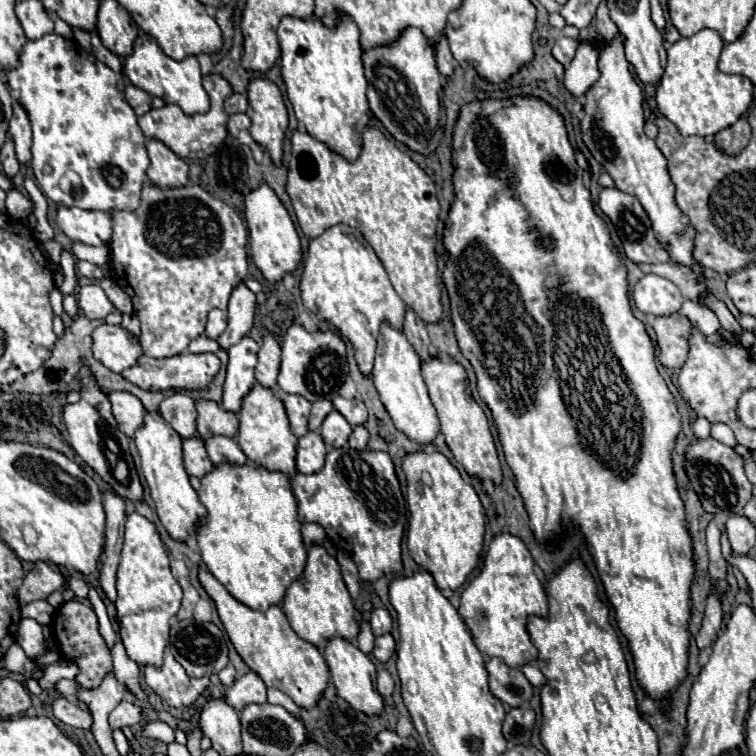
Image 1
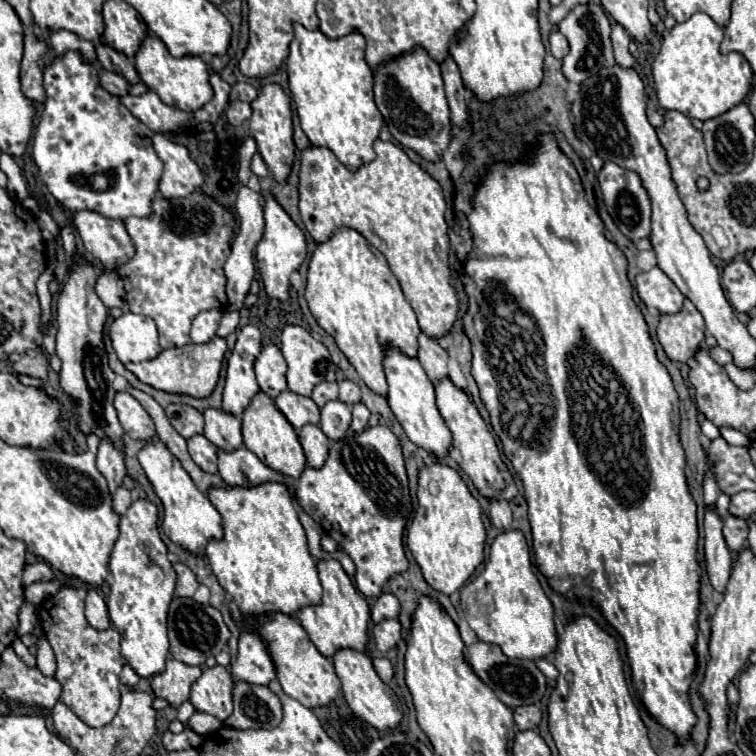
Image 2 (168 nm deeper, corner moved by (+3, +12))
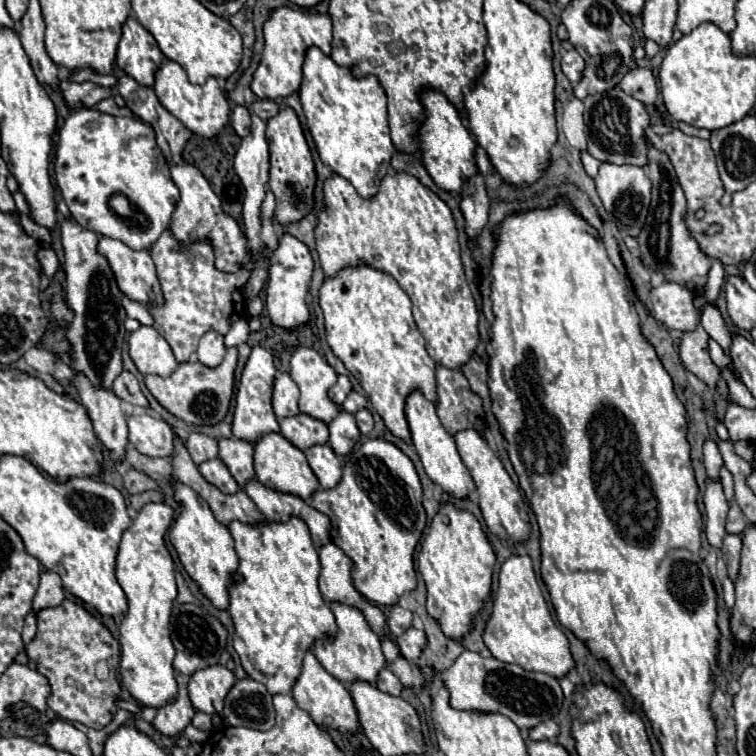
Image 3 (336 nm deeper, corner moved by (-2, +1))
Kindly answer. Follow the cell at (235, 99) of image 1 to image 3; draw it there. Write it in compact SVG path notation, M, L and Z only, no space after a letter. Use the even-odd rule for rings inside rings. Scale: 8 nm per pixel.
M257 99L257 101L253 101L251 105L247 105L247 109L249 109L251 113L255 113L257 117L261 117L263 121L267 121L267 119L271 119L271 117L277 115L279 105L277 105L275 101L271 101L271 99Z

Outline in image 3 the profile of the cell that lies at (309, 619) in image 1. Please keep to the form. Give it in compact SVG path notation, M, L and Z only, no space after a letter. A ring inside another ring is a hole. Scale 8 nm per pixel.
M333 601L331 611L333 611L333 615L337 619L337 635L333 639L317 639L315 645L313 645L315 657L325 667L325 671L329 671L335 679L339 679L345 685L349 685L349 683L353 683L357 679L375 683L377 673L385 665L385 657L383 657L381 641L379 641L377 633L369 627L367 619L363 617L363 613L357 607Z

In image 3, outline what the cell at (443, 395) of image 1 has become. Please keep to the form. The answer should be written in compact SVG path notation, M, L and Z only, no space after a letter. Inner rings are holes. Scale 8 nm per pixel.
M463 429L453 435L457 451L471 471L471 477L475 481L477 493L479 493L479 507L483 513L483 519L487 527L499 537L499 539L511 539L511 541L525 541L529 537L531 525L527 515L527 505L517 489L517 485L511 481L509 473L505 471L503 463L495 455L495 451L487 445L487 441L475 431L475 429Z

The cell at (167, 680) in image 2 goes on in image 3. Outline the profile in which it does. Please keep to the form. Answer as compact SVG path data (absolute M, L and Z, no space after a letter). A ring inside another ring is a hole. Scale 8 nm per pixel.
M177 673L175 679L177 679L177 685L179 685L179 691L177 691L175 701L159 707L159 713L157 713L157 717L153 719L153 727L155 727L159 733L169 735L169 737L177 737L177 735L191 723L191 719L193 719L193 715L195 715L195 709L193 709L193 705L189 703L189 697L187 697L189 677Z

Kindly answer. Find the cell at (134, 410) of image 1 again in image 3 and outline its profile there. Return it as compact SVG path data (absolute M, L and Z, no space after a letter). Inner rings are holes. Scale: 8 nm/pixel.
M149 413L131 415L129 423L129 441L137 447L139 453L149 457L169 457L173 453L173 431L163 419L151 417Z

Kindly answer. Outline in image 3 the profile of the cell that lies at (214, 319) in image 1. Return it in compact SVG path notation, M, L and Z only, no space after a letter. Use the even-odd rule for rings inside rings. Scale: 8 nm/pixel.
M207 331L197 347L197 357L203 365L207 367L217 367L225 355L225 345L223 345L223 335L217 331Z

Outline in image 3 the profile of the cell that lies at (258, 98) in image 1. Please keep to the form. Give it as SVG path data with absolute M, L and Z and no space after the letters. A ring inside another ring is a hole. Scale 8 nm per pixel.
M281 107L281 111L267 121L267 143L271 153L269 169L269 189L277 197L275 219L279 223L293 223L303 219L313 207L313 187L315 187L315 167L311 151L303 137L301 123L291 107Z

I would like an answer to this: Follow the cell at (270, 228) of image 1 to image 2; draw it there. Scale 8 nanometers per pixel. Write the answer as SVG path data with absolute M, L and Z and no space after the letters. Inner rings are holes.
M272 196L264 198L264 218L266 218L266 228L260 244L256 246L256 260L258 260L258 270L266 288L266 294L270 298L276 298L280 302L286 302L288 290L290 290L290 274L302 266L306 260L306 238L304 232L292 222L292 218L272 200Z

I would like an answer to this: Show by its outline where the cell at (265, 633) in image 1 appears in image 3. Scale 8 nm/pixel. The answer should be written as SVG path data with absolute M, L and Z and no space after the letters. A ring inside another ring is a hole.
M311 651L305 653L303 669L301 669L301 675L297 677L297 681L295 681L293 689L291 689L291 695L293 695L295 703L303 711L307 711L311 715L311 719L319 727L333 727L333 729L339 729L343 733L353 733L353 731L359 729L357 711L355 711L355 705L353 705L349 689L339 679L335 679L333 675L329 675L325 671Z

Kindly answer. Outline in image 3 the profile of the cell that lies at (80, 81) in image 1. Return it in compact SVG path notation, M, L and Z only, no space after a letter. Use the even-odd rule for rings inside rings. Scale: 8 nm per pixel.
M85 105L69 107L69 113L59 129L53 171L55 171L55 181L61 191L61 197L67 203L73 219L81 227L97 231L99 235L117 239L131 249L149 249L159 239L159 235L169 227L171 213L179 199L179 191L169 175L169 165L155 143L153 127L133 117L113 117L97 109L89 109ZM113 193L125 195L129 203L137 207L133 217L121 217L109 207L109 197Z

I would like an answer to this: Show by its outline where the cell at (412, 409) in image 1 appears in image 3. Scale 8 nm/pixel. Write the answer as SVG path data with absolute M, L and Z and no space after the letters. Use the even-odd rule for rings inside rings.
M411 391L405 399L405 417L409 423L409 431L411 431L411 441L417 449L417 455L421 457L421 463L423 463L429 479L433 483L441 485L443 491L447 491L449 495L465 497L475 485L469 475L469 469L465 467L465 463L461 461L461 457L457 453L451 433L441 425L439 417L435 413L435 405L429 399L425 399L425 395L421 391Z

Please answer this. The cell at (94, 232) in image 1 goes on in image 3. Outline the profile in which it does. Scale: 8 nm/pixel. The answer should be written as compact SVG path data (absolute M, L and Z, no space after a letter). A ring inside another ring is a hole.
M101 237L97 251L105 255L119 289L141 305L161 303L161 287L149 251L135 251L117 239Z

